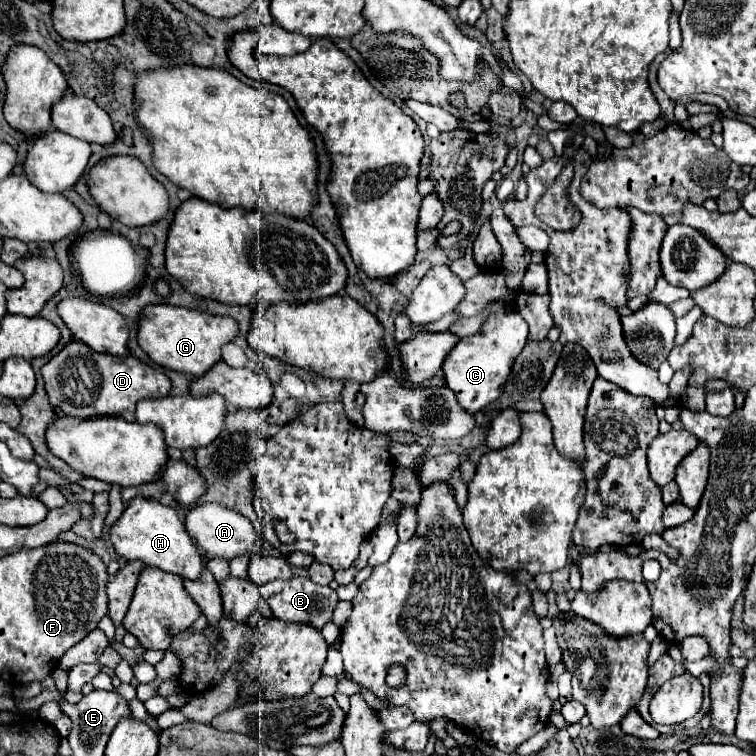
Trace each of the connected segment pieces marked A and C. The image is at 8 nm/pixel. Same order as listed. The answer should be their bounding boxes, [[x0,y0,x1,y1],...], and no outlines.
[[186,503,262,561],[444,313,528,413]]

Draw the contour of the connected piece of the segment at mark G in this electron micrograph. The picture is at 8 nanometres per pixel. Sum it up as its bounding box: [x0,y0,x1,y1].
[138,305,240,377]

